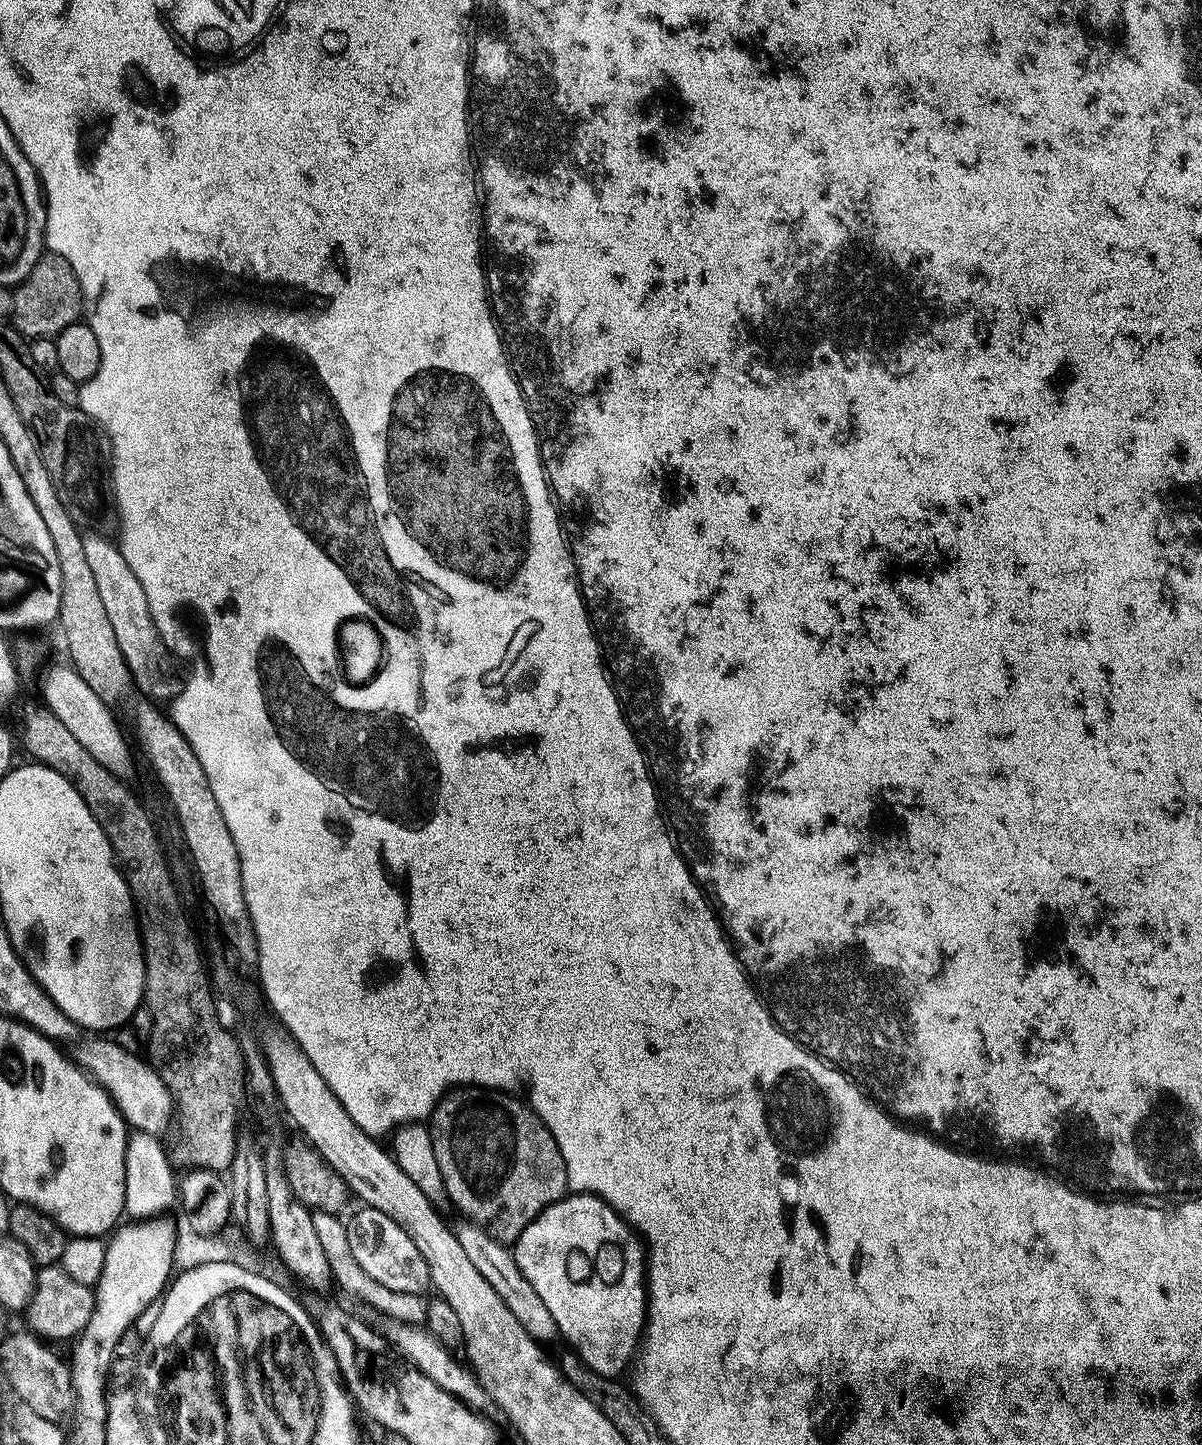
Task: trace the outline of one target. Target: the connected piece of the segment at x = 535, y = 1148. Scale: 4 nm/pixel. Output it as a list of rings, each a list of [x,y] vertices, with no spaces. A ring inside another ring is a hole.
[[[471,1086],[467,1088],[457,1088],[449,1092],[447,1096],[441,1098],[440,1103],[436,1105],[436,1109],[432,1111],[430,1131],[432,1134],[434,1154],[438,1158],[438,1166],[442,1170],[446,1196],[449,1196],[449,1198],[456,1203],[457,1210],[466,1215],[464,1217],[471,1221],[471,1223],[476,1224],[477,1227],[487,1231],[489,1235],[502,1245],[515,1246],[522,1238],[524,1231],[527,1230],[544,1211],[569,1195],[570,1189],[568,1187],[566,1162],[562,1158],[562,1150],[558,1150],[558,1142],[554,1138],[554,1134],[550,1134],[550,1130],[542,1122],[542,1118],[538,1113],[533,1112],[523,1099],[517,1098],[515,1095],[494,1092],[487,1088],[473,1088]]]

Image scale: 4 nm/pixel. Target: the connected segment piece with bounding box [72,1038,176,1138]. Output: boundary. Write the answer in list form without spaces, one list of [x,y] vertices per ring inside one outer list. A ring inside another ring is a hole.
[[[92,1038],[92,1041],[85,1042],[79,1043],[75,1047],[75,1054],[72,1054],[76,1066],[107,1091],[131,1129],[138,1129],[159,1138],[163,1137],[171,1124],[172,1127],[174,1124],[175,1100],[156,1069],[143,1057],[126,1052],[114,1040]]]

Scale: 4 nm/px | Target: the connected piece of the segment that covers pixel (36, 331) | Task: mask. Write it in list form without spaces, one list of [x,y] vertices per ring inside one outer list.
[[[52,254],[41,260],[40,265],[36,267],[36,273],[34,273],[32,279],[27,283],[21,284],[20,287],[17,287],[14,293],[12,316],[18,325],[19,331],[28,338],[55,338],[60,336],[62,330],[81,323],[83,316],[80,315],[82,315],[83,312],[85,315],[86,312],[86,304],[84,308],[86,290],[80,285],[80,279],[74,270],[74,266],[62,254]]]

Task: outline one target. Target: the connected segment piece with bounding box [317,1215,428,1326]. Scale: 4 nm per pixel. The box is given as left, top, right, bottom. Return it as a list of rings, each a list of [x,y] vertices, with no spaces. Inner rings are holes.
[[[321,1215],[317,1219],[318,1239],[322,1243],[322,1250],[326,1253],[328,1263],[332,1272],[332,1280],[340,1283],[341,1288],[349,1292],[352,1296],[357,1296],[364,1304],[369,1304],[376,1312],[381,1312],[384,1318],[389,1321],[406,1323],[417,1326],[427,1325],[428,1322],[428,1305],[424,1296],[415,1296],[414,1294],[398,1294],[394,1290],[386,1290],[362,1270],[362,1266],[355,1262],[351,1253],[350,1240],[347,1225],[338,1218]]]

